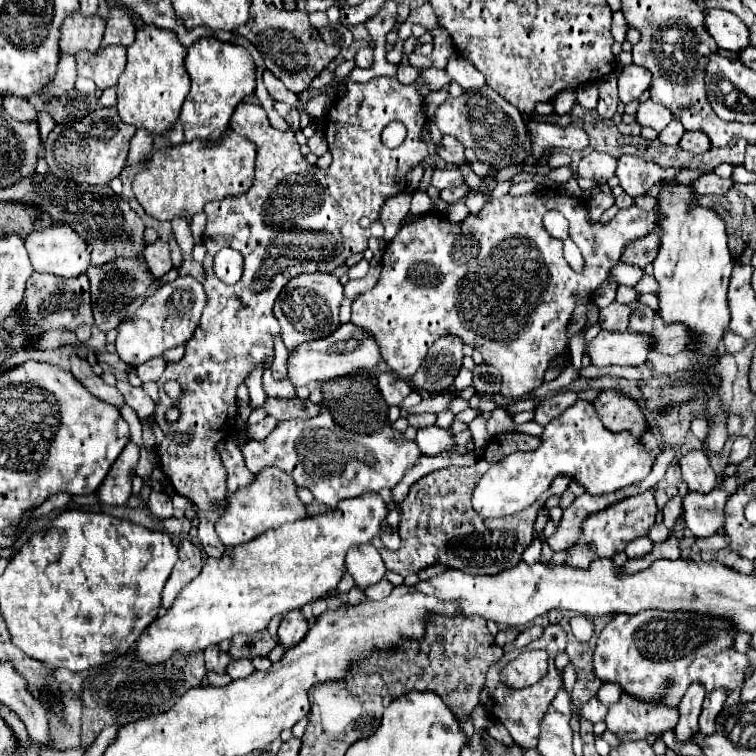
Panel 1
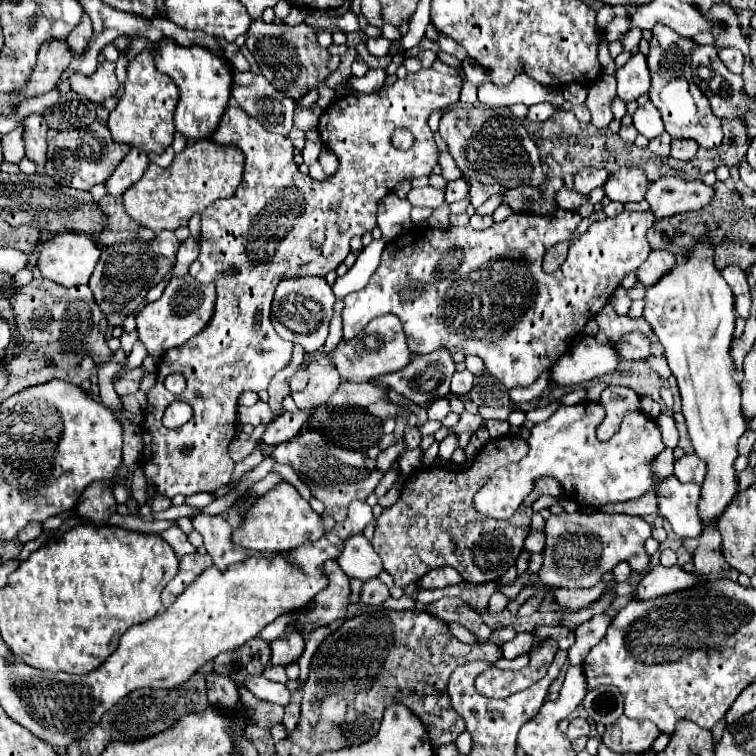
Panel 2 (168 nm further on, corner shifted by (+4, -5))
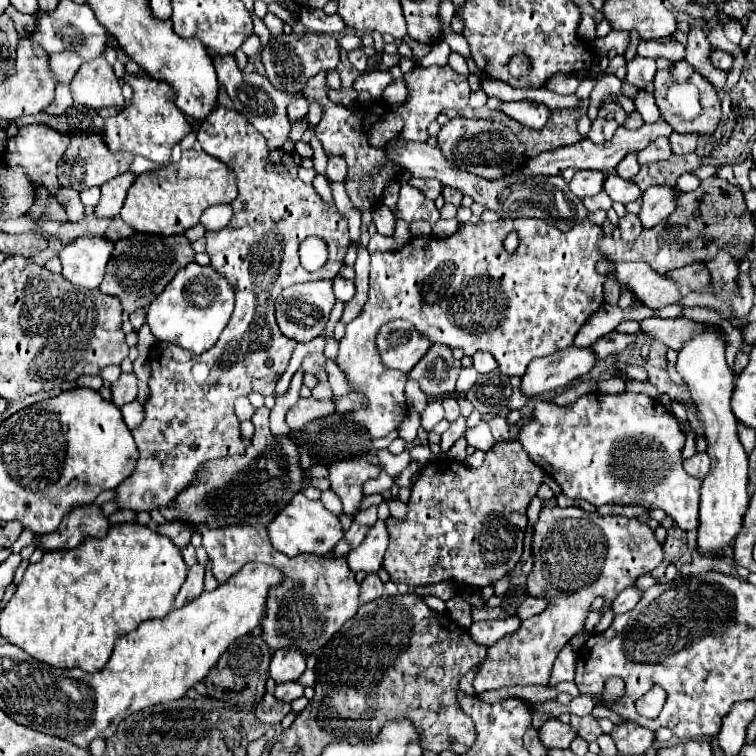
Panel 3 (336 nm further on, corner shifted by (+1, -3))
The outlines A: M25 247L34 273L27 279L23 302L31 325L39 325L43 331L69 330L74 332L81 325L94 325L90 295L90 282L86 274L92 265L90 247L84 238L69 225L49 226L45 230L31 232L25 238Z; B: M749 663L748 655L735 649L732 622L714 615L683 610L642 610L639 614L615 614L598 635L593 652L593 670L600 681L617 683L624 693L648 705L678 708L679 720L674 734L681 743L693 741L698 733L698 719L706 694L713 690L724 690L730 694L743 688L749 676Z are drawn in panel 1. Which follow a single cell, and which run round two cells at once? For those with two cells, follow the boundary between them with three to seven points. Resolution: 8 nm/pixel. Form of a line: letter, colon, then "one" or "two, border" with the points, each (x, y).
A: two, border (34, 272), (45, 272), (65, 278), (77, 276), (81, 273), (85, 274)
B: two, border (706, 693), (697, 682), (694, 682), (681, 697), (678, 707)

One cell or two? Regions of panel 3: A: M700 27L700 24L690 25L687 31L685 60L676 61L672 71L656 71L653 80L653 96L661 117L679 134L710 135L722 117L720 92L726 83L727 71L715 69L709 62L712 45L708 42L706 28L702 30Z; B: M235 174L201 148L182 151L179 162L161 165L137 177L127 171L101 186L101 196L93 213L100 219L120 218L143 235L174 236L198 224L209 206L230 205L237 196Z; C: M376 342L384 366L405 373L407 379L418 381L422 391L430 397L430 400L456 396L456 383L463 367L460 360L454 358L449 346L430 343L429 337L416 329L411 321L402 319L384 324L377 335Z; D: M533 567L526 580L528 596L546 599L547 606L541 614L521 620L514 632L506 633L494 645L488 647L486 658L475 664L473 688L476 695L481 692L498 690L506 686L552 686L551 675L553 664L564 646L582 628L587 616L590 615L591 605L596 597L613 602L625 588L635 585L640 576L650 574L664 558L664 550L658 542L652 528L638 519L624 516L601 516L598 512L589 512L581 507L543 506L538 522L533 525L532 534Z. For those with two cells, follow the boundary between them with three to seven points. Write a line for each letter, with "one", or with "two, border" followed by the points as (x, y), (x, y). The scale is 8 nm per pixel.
A: two, border (684, 60), (702, 76), (719, 92)
B: two, border (135, 177), (123, 199), (119, 215)
C: two, border (432, 343), (417, 364), (406, 374)
D: one

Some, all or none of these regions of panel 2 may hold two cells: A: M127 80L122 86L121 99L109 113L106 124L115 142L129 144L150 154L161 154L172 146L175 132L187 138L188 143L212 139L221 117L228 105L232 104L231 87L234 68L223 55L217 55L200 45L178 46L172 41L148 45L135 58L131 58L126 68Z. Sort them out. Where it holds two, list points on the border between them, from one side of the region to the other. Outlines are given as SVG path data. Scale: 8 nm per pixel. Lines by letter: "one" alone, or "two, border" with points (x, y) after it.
A: two, border (154, 45), (155, 65), (178, 89), (179, 96), (173, 114), (173, 127), (176, 131)

